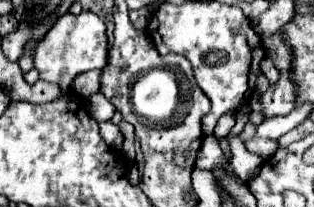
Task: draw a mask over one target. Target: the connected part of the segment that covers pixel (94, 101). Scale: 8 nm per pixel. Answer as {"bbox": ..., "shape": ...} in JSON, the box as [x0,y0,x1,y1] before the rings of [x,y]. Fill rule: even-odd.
{"bbox":[88,91,114,123],"shape":[[[98,91],[98,93],[92,93],[88,97],[88,111],[90,115],[100,123],[100,121],[110,121],[112,115],[114,115],[114,105]]]}

